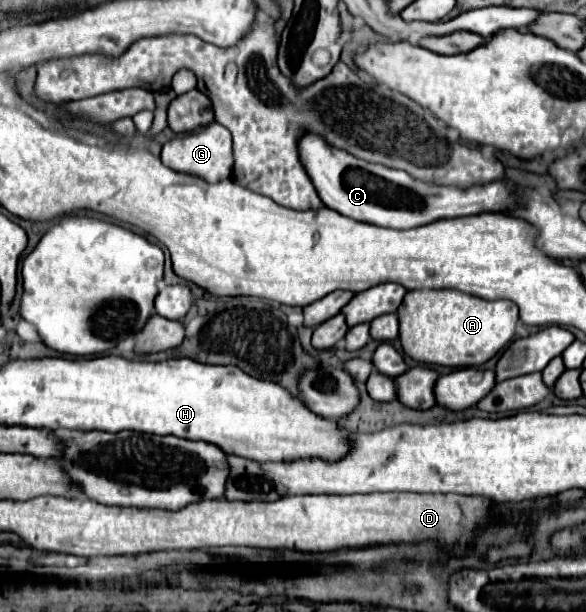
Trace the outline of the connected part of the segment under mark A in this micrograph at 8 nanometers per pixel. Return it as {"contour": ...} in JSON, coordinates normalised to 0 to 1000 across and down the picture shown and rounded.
{"contour":[[[776,472],[695,475],[677,518],[688,577],[715,593],[759,600],[824,596],[875,554],[886,525],[875,492],[831,492]]]}

